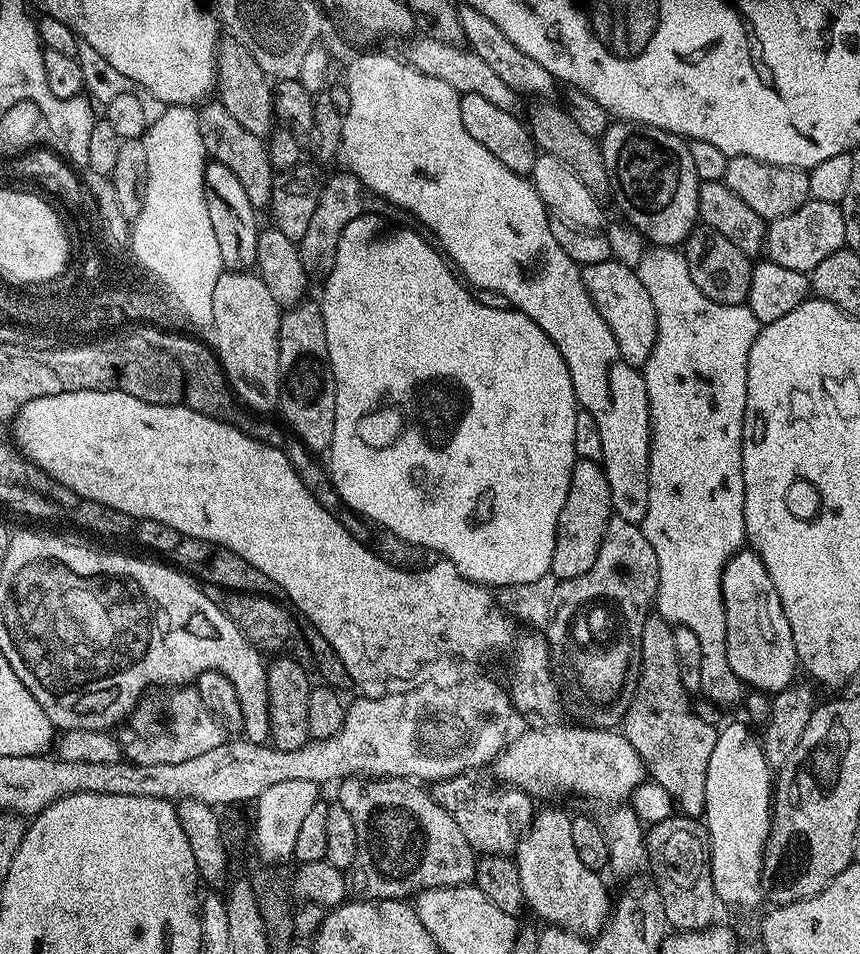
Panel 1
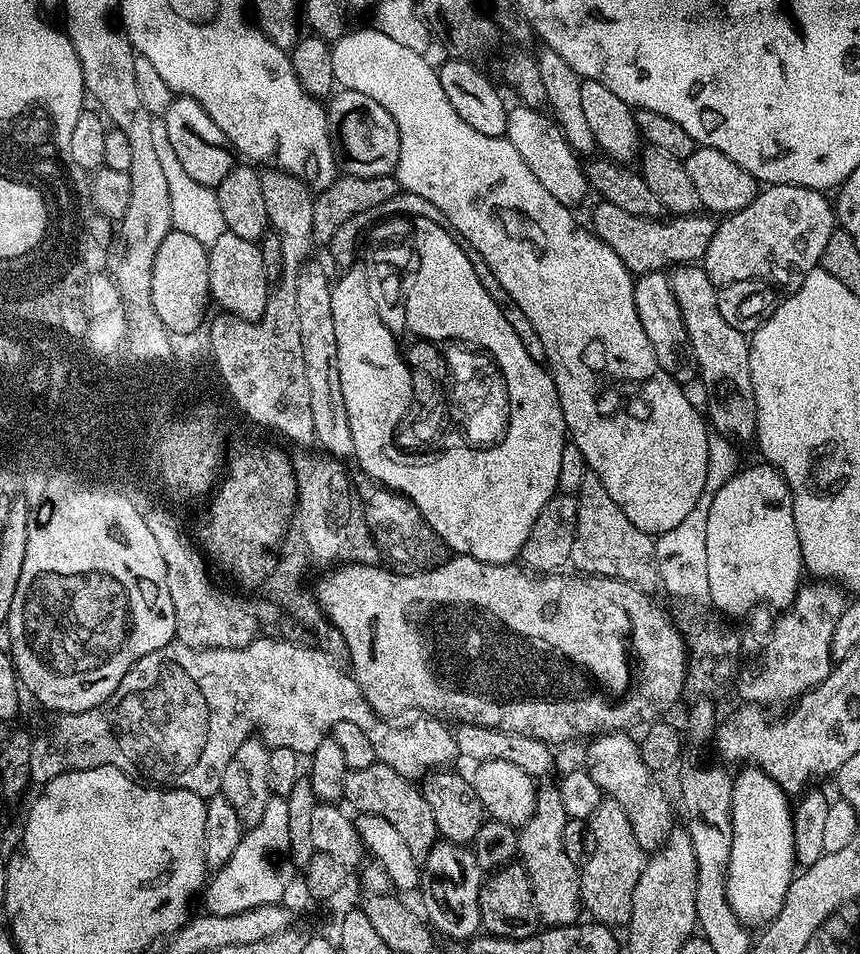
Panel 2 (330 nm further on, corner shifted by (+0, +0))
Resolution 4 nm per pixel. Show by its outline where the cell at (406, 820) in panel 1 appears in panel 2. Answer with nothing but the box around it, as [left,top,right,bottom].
[344,762,438,858]

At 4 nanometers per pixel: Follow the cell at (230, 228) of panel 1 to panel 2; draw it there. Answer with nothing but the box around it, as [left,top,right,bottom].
[162,96,238,188]

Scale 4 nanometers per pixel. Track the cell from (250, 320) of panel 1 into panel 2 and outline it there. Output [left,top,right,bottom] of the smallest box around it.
[207,230,270,320]

